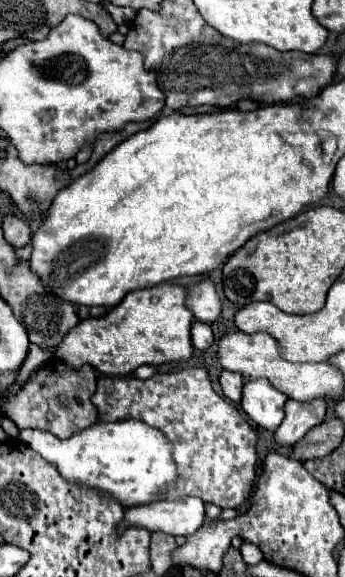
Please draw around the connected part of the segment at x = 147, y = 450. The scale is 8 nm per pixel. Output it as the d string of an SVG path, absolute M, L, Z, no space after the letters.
M123 420L123 422L113 422L113 424L97 422L97 424L81 430L79 434L73 434L67 440L59 440L51 432L43 432L43 430L21 430L19 440L29 444L29 448L33 448L37 454L41 454L47 462L55 464L65 480L109 492L111 496L115 496L121 502L123 508L157 502L159 494L165 492L167 484L171 484L177 478L175 462L171 458L171 442L159 430L149 428L147 424L143 424L139 420Z

